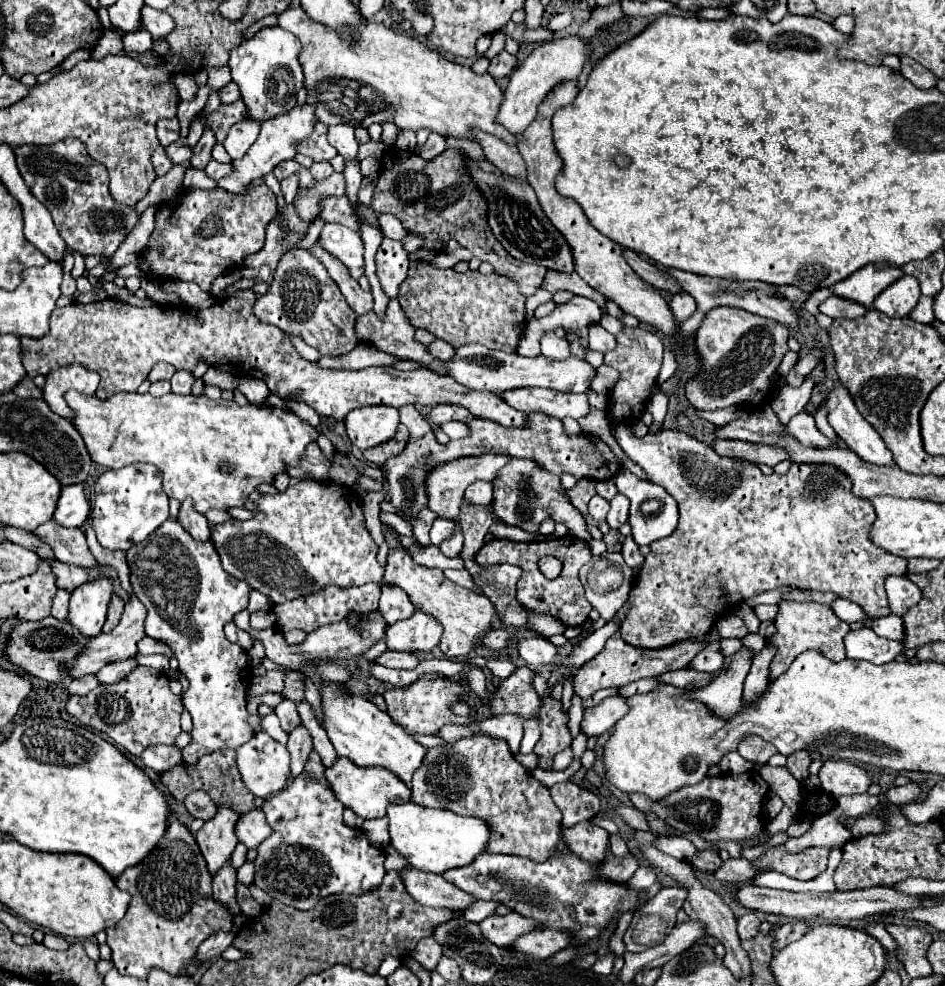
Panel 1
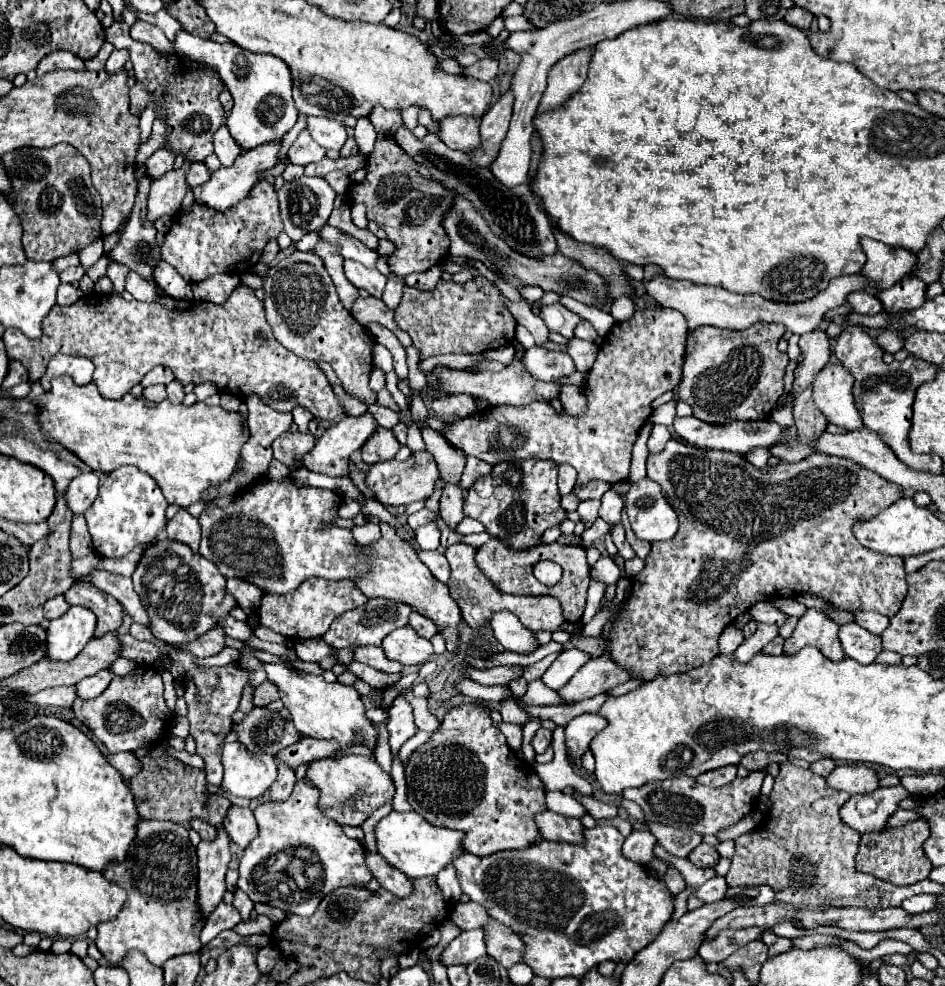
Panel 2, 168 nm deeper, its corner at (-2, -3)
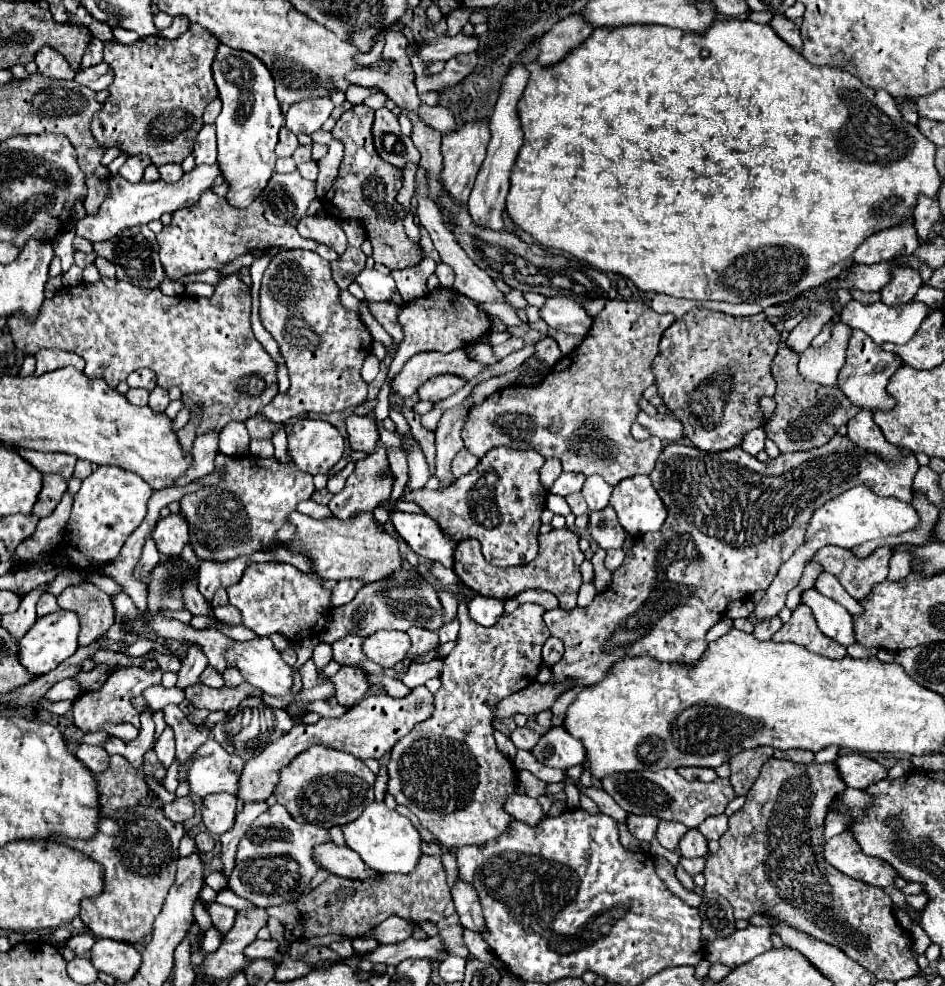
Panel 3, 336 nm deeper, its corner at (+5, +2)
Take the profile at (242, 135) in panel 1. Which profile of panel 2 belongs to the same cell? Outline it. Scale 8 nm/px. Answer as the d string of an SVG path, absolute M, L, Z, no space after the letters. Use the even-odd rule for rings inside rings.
M222 126L214 136L214 152L222 166L232 166L236 156L240 156L240 152L242 152L242 148L232 140L226 126Z

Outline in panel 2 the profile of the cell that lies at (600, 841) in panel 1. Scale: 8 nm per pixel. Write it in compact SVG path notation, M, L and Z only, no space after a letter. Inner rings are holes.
M546 810L536 814L536 826L540 830L540 836L546 840L560 840L560 842L582 840L582 822L578 818L566 818Z

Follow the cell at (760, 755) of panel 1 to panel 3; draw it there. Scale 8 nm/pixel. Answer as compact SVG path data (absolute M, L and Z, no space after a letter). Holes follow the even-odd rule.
M755 747L755 749L745 749L745 751L741 751L729 759L729 765L731 765L731 777L729 779L733 781L737 795L745 795L751 789L751 785L759 777L763 763L769 757L773 757L771 747Z

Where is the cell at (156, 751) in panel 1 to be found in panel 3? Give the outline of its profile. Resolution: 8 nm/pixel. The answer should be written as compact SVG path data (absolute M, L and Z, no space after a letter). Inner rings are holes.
M79 745L79 749L75 751L77 759L81 759L89 769L93 769L93 773L101 773L109 769L109 753L103 747L95 747L95 745Z

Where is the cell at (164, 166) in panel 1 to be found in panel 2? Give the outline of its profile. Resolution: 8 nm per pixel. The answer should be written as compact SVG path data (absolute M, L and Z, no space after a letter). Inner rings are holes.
M144 176L136 196L134 210L130 214L128 226L122 232L120 240L106 252L106 256L118 264L128 266L132 272L140 274L144 280L152 282L152 272L160 262L160 246L156 242L156 228L146 218L146 196L150 190L152 178Z

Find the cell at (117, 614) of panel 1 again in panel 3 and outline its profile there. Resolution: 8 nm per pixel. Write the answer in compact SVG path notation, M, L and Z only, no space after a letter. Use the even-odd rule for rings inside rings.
M91 583L69 585L57 597L57 603L61 609L69 609L79 615L81 619L79 645L83 647L91 645L95 639L105 635L115 621L115 609L111 597Z

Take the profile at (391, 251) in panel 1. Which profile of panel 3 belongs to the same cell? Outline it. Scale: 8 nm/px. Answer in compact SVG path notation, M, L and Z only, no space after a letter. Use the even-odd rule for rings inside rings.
M327 215L325 219L305 217L297 225L297 231L301 233L301 237L315 239L317 243L331 247L339 255L347 249L347 237L345 237L345 231L343 231L343 221L333 217L333 215Z

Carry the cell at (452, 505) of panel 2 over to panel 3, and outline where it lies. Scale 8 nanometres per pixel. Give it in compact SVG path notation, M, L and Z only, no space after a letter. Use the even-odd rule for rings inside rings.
M465 399L461 405L449 409L441 417L439 427L435 431L435 437L437 437L435 439L435 445L437 445L437 471L435 471L435 475L441 481L441 489L449 487L455 481L455 477L451 473L451 461L455 459L457 451L463 449L461 427L467 419L469 405L471 405L471 399Z

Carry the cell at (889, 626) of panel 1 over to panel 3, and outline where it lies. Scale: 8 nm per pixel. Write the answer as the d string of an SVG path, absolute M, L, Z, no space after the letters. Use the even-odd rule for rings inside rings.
M821 573L821 575L817 577L815 589L817 589L821 595L825 595L825 597L837 601L839 605L843 605L851 615L861 615L861 613L865 613L865 607L863 607L857 599L853 599L853 597L843 589L843 585L841 585L833 575L829 575L829 573Z

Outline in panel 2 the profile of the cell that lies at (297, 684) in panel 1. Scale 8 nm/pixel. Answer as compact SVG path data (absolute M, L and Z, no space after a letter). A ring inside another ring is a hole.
M264 682L264 684L260 684L260 686L254 688L254 694L252 694L254 706L268 706L274 700L278 700L278 690L276 690L274 684Z

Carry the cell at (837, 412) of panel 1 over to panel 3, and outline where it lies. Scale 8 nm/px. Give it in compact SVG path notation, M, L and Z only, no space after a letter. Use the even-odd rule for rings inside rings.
M837 323L825 347L821 349L809 347L801 355L801 361L799 361L801 377L817 385L837 387L837 375L845 363L847 339L849 339L849 327L845 327L843 323Z

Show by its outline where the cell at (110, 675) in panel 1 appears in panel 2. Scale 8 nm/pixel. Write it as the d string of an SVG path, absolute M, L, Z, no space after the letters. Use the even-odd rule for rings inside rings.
M108 670L96 672L94 676L88 676L88 678L80 680L80 684L74 686L76 688L76 696L82 698L82 700L92 700L92 698L100 696L108 688L112 678L114 678L114 674L108 672Z

